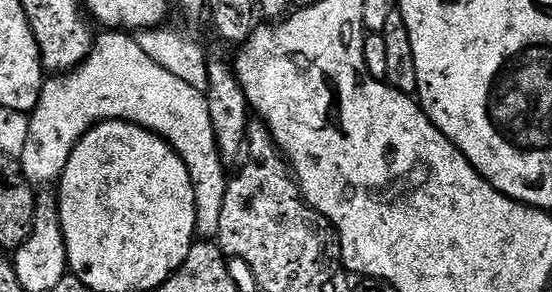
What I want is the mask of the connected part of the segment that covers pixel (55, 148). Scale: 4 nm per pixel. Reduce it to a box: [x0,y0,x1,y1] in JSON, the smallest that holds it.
[20,32,228,239]

